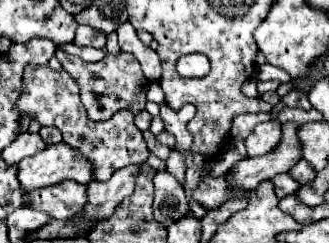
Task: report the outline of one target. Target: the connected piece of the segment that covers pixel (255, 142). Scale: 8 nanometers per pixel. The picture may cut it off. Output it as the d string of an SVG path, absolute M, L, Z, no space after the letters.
M277 119L267 121L267 123L259 123L253 133L245 139L245 147L249 157L257 157L263 153L269 153L281 137L281 123Z

